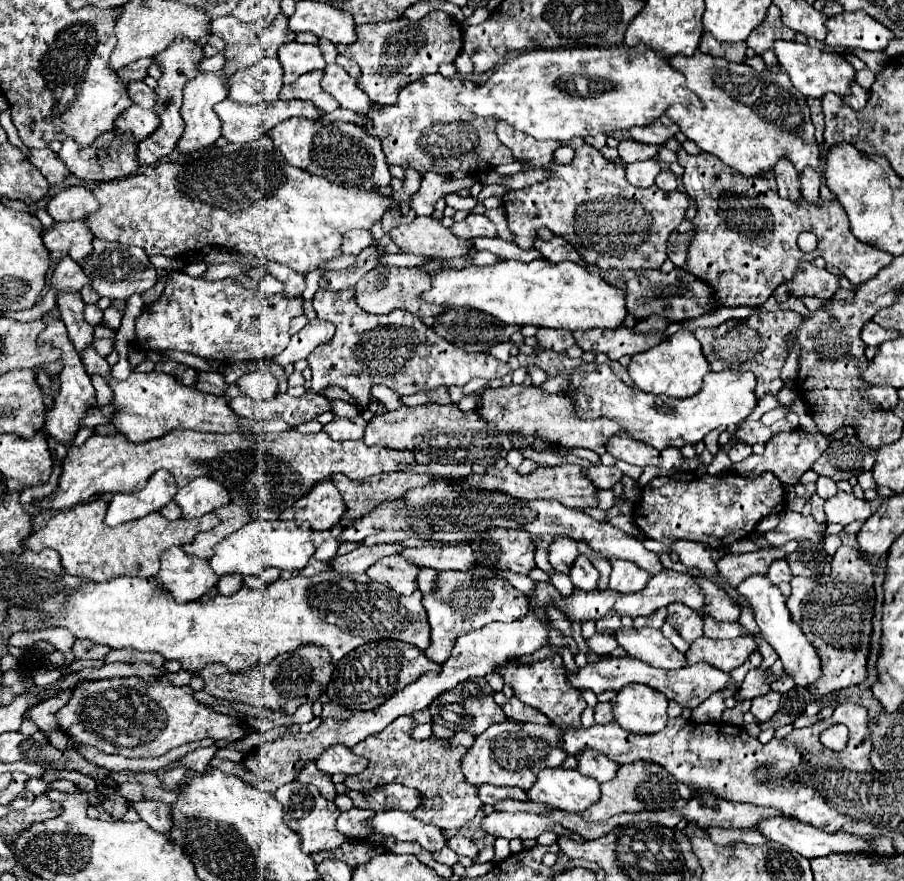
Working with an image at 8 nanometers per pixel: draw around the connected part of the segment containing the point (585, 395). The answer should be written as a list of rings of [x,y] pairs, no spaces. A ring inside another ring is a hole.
[[[582,364],[574,372],[570,372],[570,382],[564,388],[564,392],[574,402],[574,414],[582,420],[596,420],[596,418],[608,418],[618,422],[622,430],[652,448],[664,450],[666,446],[682,448],[684,444],[698,444],[708,432],[738,424],[744,420],[756,406],[754,396],[756,376],[752,372],[708,372],[702,384],[702,390],[690,398],[674,400],[668,396],[654,396],[646,394],[640,388],[630,388],[622,380],[614,376],[610,366],[606,364]]]

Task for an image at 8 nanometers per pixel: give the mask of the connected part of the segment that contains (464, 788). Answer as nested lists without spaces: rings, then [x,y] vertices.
[[[402,716],[396,718],[386,730],[372,734],[364,742],[356,744],[352,752],[358,756],[368,758],[368,768],[360,776],[348,778],[350,788],[374,788],[376,784],[386,784],[386,782],[400,782],[404,786],[416,788],[422,792],[424,802],[422,808],[414,812],[414,816],[422,822],[436,824],[438,828],[462,828],[468,820],[472,820],[482,806],[476,786],[466,782],[466,776],[460,770],[460,758],[466,752],[466,748],[448,748],[442,740],[436,736],[428,740],[412,740],[408,736],[408,730],[414,726],[412,716]]]

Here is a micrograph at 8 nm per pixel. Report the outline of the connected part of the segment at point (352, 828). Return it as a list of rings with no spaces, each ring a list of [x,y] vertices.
[[[350,808],[350,810],[342,810],[336,822],[338,832],[342,832],[348,840],[360,840],[366,838],[372,833],[372,830],[364,828],[362,822],[366,822],[372,817],[372,810],[362,810],[362,808]]]

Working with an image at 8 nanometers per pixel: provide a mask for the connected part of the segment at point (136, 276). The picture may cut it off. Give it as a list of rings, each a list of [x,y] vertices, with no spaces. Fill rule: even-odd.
[[[94,238],[94,250],[90,258],[80,264],[84,274],[90,278],[90,288],[102,298],[130,298],[134,292],[146,292],[156,284],[156,272],[150,264],[148,254],[138,246],[118,244]]]

